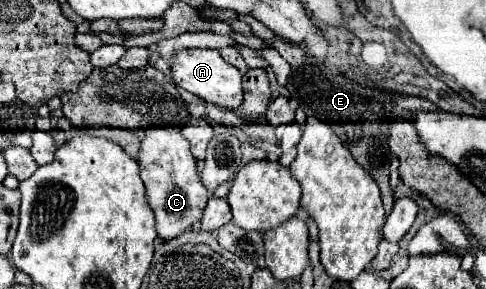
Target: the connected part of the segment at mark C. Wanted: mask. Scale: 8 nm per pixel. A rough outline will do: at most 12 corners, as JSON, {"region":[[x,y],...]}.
{"region":[[148,128],[140,172],[158,236],[172,240],[210,198],[174,128]]}

